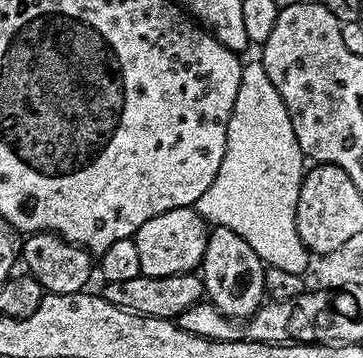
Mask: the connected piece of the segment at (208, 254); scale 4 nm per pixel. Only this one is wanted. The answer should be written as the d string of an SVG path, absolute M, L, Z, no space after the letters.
M212 227L207 233L207 245L201 265L203 291L206 299L221 314L233 320L246 320L254 315L264 303L265 291L263 259L255 253L253 246L241 238L241 234L233 234L228 228Z

